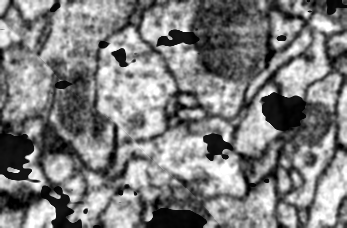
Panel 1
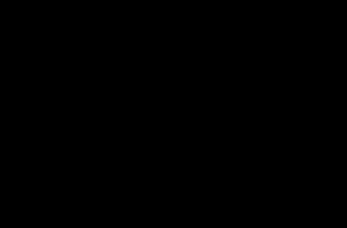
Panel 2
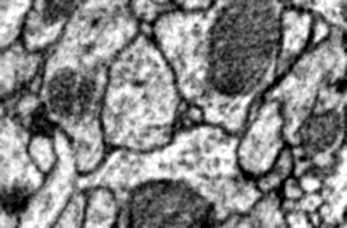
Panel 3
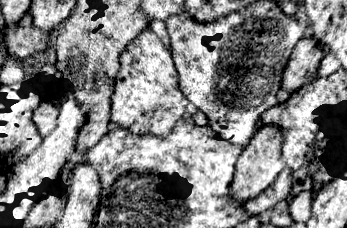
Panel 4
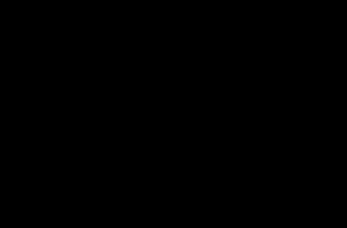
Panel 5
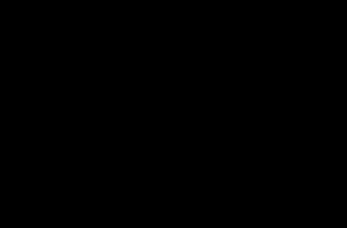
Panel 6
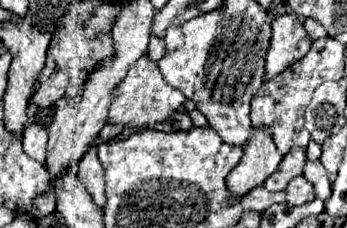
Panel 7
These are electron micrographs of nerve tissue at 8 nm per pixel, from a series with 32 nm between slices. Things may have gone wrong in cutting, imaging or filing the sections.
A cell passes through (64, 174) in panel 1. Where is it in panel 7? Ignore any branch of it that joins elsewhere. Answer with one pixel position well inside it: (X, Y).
(35, 139)

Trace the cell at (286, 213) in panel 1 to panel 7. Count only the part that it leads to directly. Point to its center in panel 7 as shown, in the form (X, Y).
(308, 227)

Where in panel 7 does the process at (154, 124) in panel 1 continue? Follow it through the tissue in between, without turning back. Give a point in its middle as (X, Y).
(145, 97)

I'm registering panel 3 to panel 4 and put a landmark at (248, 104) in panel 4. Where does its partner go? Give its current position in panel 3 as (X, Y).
(245, 86)

